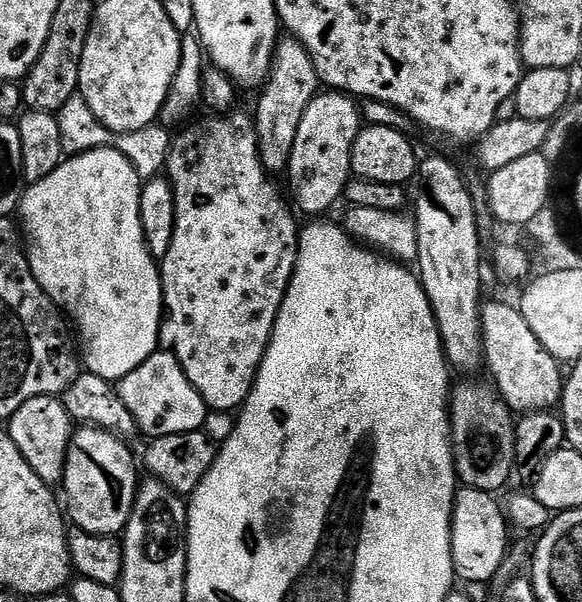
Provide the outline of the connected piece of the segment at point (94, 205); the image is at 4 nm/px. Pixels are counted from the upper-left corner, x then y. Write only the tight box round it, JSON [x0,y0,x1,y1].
[17,146,165,381]

